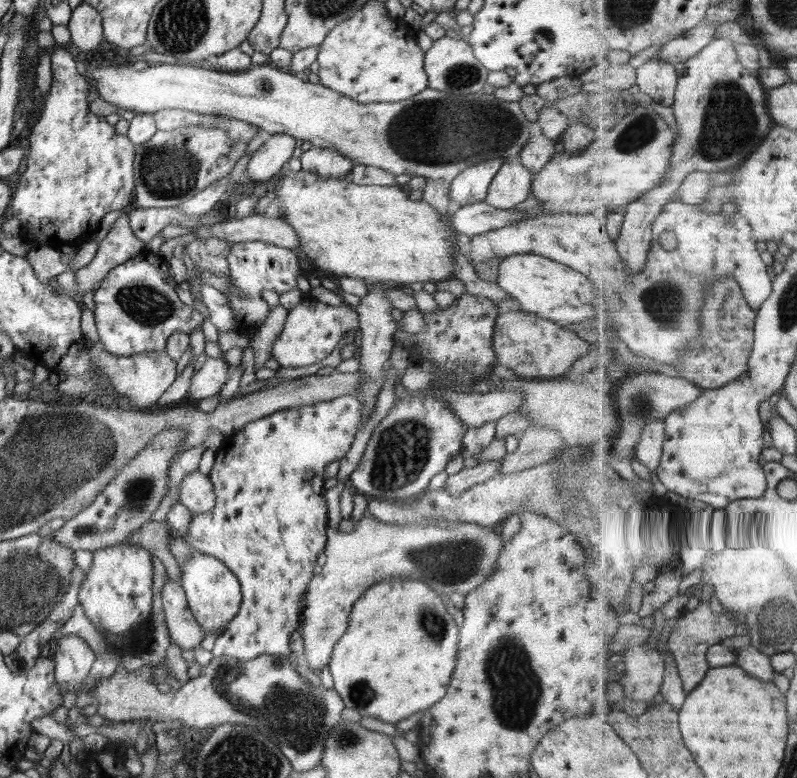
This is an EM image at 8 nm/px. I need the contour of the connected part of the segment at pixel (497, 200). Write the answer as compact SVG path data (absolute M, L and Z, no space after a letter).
M518 159L504 162L490 183L485 201L499 209L514 209L531 195L533 175Z

